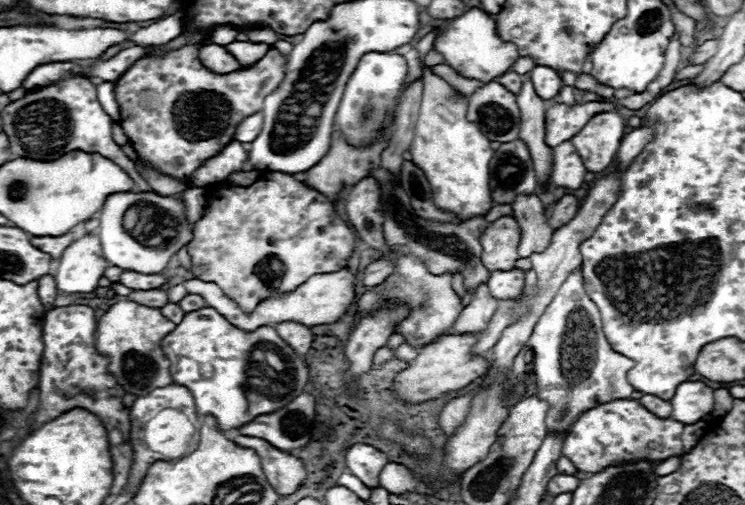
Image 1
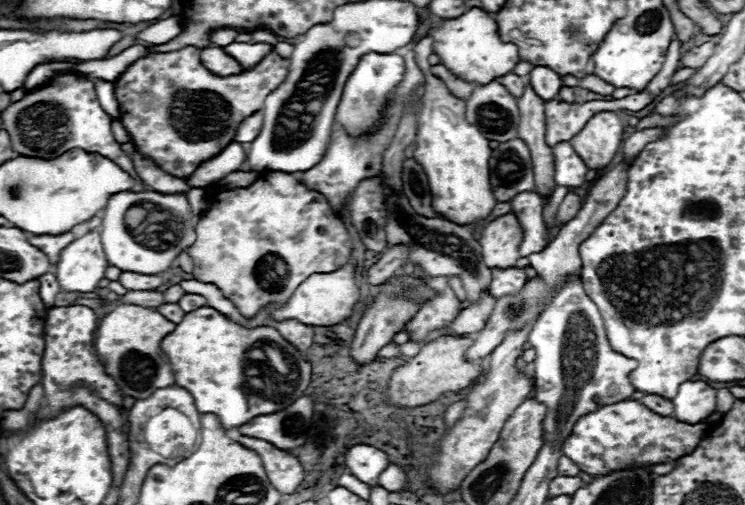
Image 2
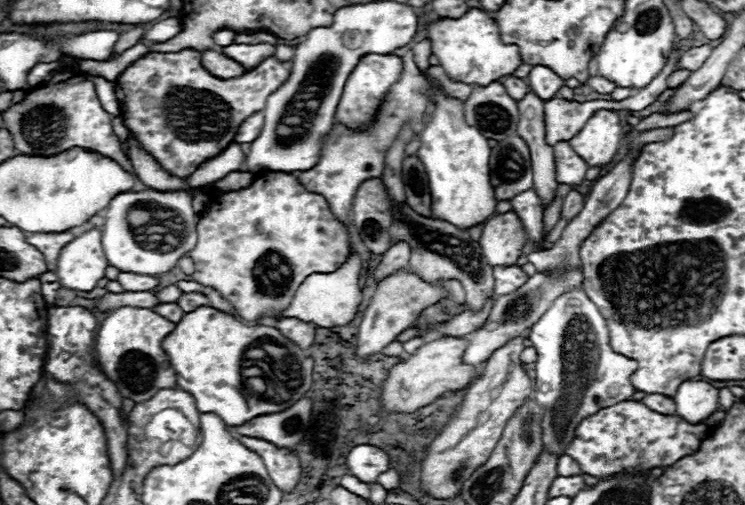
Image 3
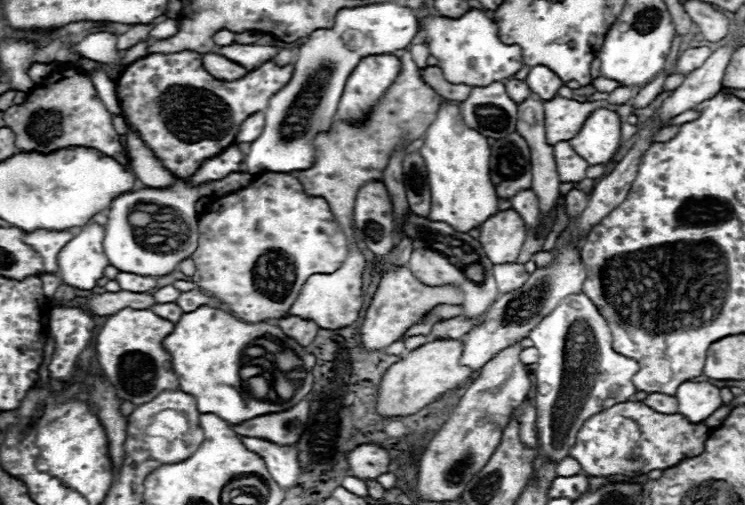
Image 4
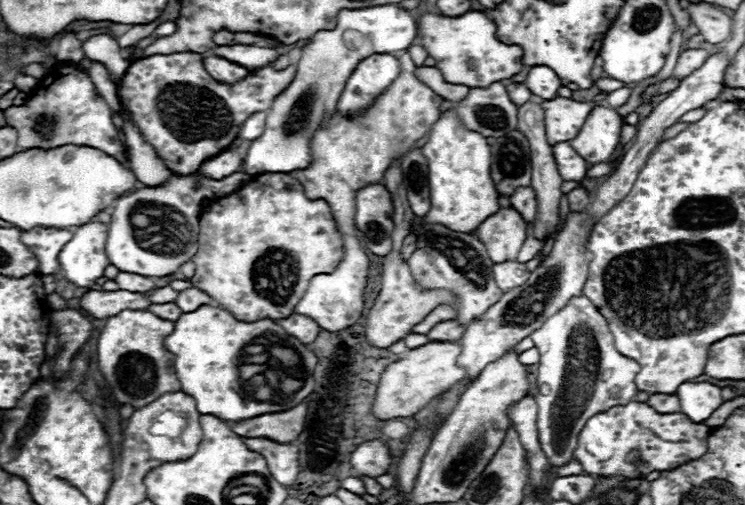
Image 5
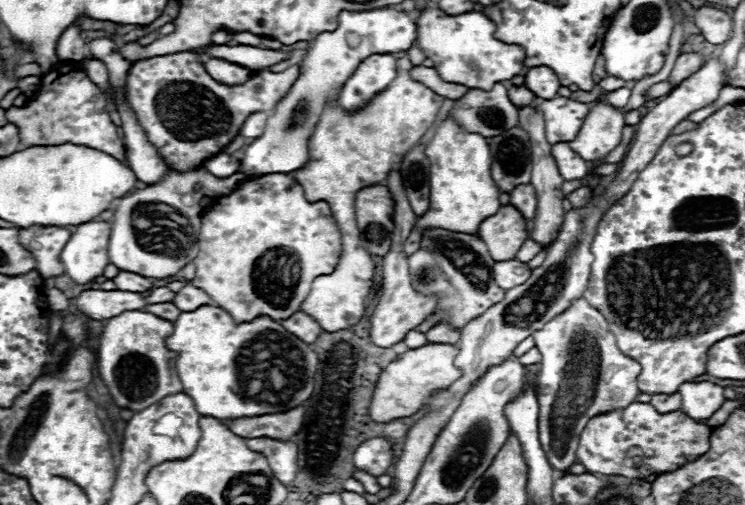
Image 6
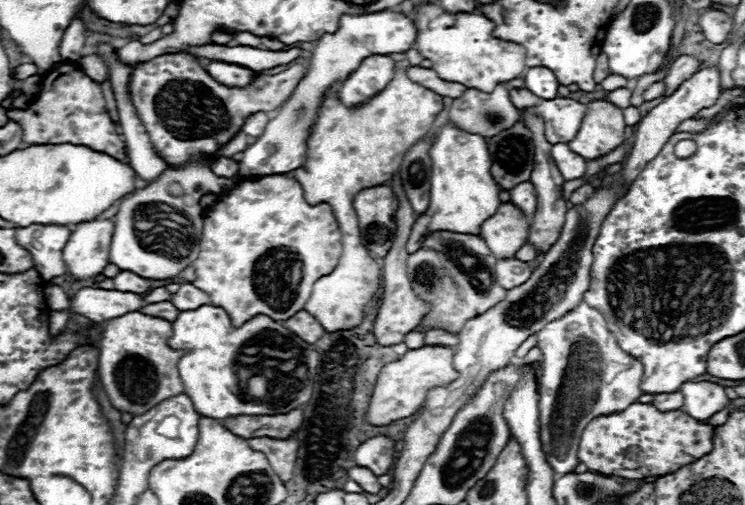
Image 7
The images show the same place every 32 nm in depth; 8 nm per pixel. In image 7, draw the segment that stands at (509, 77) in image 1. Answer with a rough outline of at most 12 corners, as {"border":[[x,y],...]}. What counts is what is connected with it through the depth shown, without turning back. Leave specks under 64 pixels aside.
{"border":[[510,90],[510,98],[518,110],[532,108],[538,98],[526,90]]}

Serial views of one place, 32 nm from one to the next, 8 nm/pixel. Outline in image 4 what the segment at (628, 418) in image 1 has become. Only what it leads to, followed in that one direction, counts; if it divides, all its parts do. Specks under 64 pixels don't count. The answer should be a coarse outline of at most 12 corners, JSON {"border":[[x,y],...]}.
{"border":[[622,402],[570,456],[588,476],[646,474],[700,454],[706,424]]}

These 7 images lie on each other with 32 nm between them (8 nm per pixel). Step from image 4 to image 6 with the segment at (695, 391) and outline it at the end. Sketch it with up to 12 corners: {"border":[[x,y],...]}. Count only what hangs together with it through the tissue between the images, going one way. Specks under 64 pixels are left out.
{"border":[[684,382],[682,412],[692,420],[710,418],[722,404],[722,386]]}

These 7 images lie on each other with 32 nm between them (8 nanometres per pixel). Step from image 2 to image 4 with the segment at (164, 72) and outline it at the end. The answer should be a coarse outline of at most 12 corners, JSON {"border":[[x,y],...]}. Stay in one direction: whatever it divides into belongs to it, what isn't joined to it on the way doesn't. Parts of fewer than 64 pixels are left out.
{"border":[[192,50],[116,80],[126,124],[178,178],[228,148],[294,66],[226,82]]}

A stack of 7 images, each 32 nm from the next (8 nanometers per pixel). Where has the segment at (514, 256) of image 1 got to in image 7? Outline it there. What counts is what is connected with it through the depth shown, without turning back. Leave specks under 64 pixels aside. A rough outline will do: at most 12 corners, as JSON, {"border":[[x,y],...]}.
{"border":[[500,204],[480,226],[490,252],[514,258],[530,218]]}

